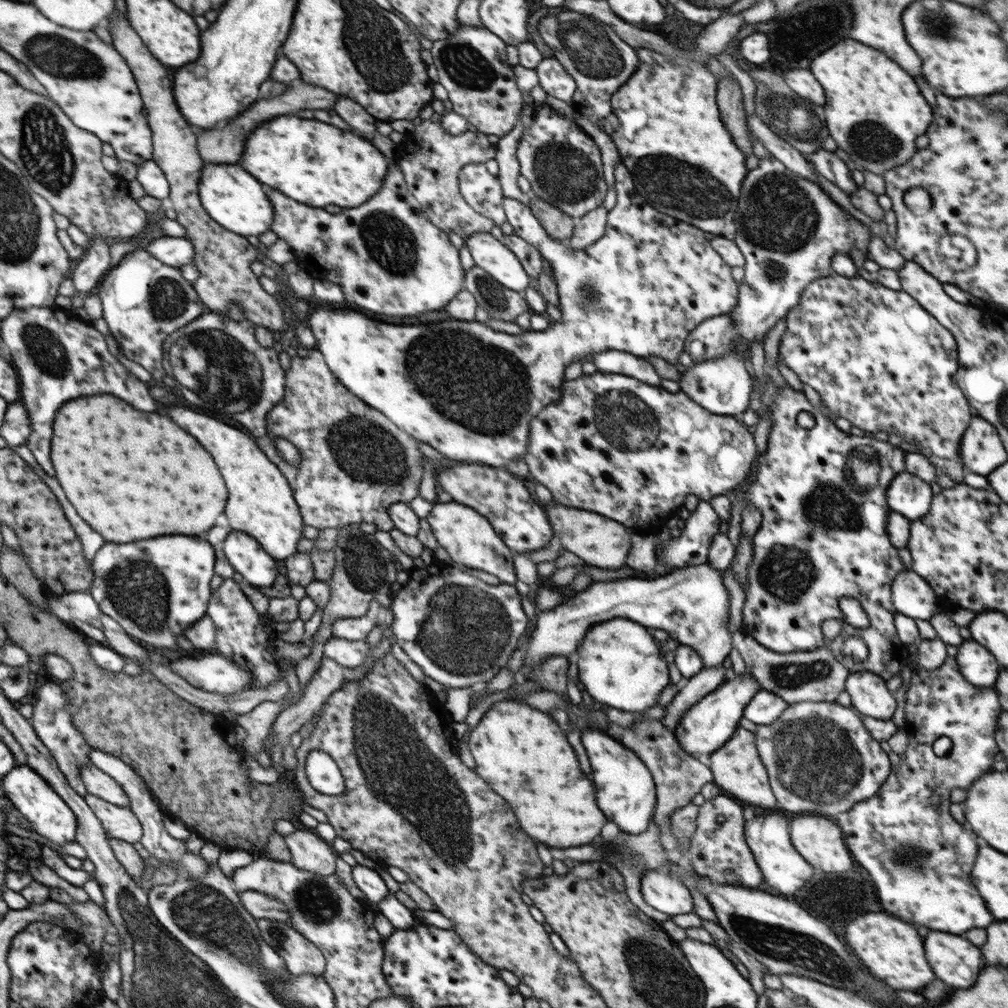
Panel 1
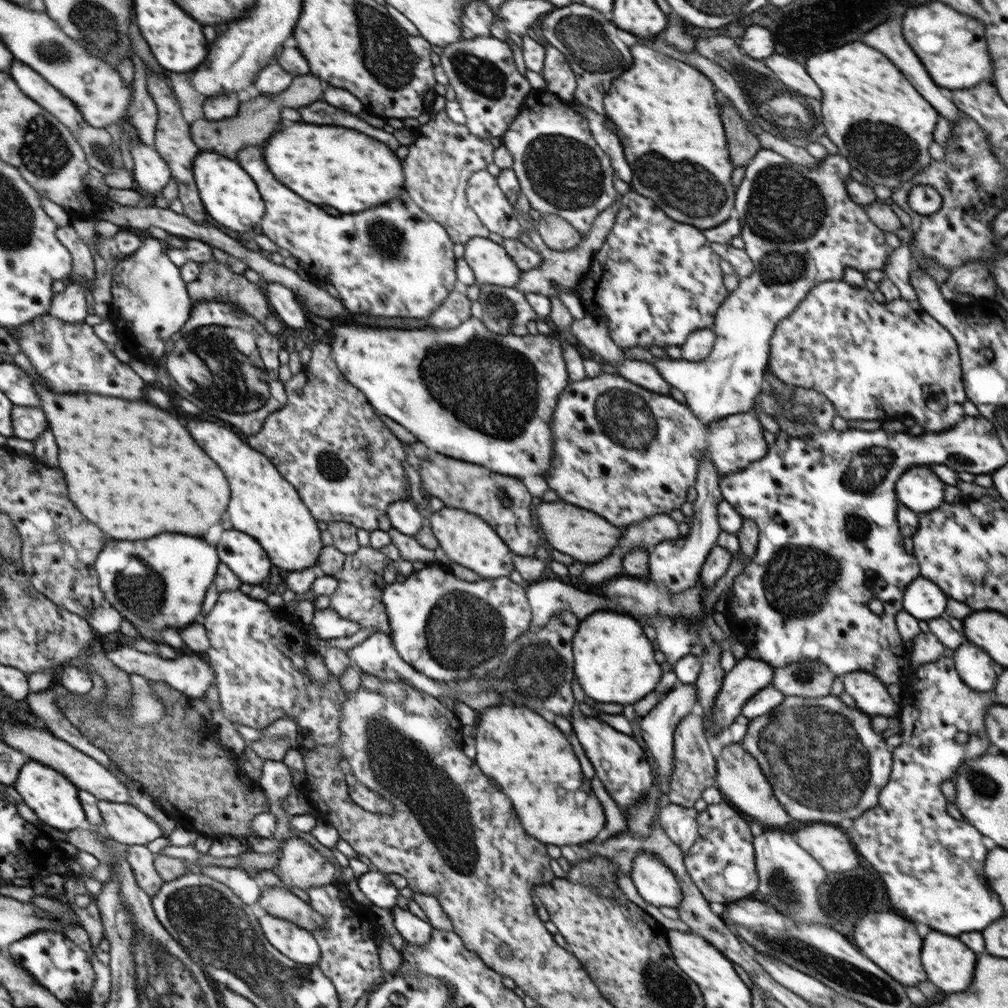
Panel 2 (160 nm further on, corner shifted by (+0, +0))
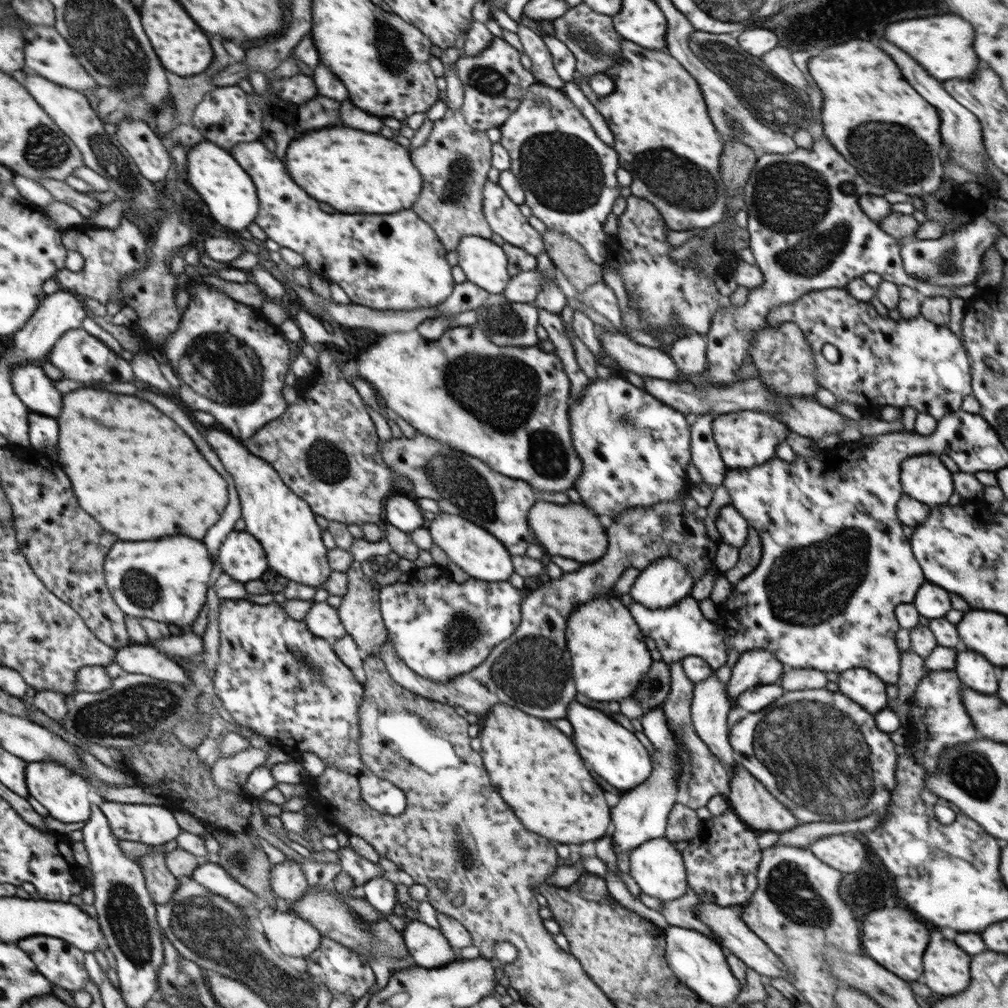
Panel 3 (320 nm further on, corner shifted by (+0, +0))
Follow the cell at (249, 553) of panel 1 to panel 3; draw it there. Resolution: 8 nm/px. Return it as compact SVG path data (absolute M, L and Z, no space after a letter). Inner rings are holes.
M246 530L230 532L219 552L223 572L238 582L258 580L270 569L263 546Z

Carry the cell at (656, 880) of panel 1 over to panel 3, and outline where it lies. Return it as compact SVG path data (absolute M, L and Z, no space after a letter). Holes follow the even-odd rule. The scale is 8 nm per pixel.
M665 837L644 842L629 853L630 876L634 878L642 893L659 898L662 902L680 898L689 885L686 880L686 865L680 851L674 848L674 843Z

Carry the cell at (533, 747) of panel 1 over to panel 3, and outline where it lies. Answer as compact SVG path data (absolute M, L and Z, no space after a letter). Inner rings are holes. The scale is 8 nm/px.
M497 703L486 715L484 728L479 732L484 766L522 824L562 844L602 838L610 826L610 808L570 738L550 722L528 716L510 705Z

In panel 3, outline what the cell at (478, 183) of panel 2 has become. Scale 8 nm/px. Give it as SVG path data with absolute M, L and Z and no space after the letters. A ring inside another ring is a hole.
M489 180L483 188L483 211L492 232L501 236L506 243L535 257L547 252L543 236L522 215L518 203L510 200L499 184Z

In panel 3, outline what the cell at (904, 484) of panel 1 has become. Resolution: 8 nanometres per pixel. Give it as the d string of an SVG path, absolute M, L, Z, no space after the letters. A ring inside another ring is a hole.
M918 453L901 464L900 490L924 504L944 505L955 492L952 474L938 456Z

